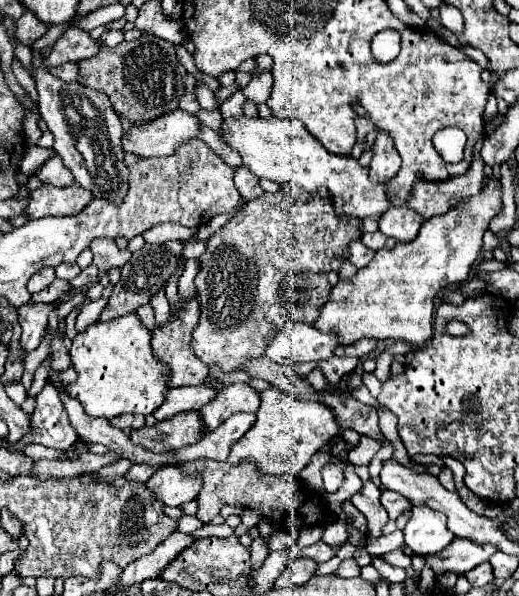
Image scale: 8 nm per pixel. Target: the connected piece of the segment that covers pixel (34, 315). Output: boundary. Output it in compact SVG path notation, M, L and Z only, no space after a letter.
M24 303L22 307L18 307L18 321L22 327L20 347L24 351L34 351L44 339L48 327L48 313L50 313L50 305L44 303L34 303L34 305Z

